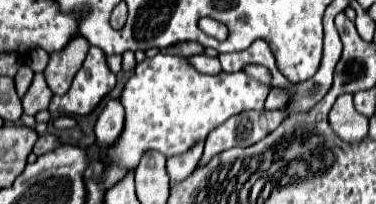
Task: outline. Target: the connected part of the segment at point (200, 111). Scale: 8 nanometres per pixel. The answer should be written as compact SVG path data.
M156 54L154 58L146 58L134 68L120 94L120 104L126 110L126 124L118 144L110 148L110 156L124 168L136 168L150 150L162 152L166 158L184 154L230 116L246 110L264 110L268 92L268 84L262 84L244 72L208 76L200 74L182 56Z

